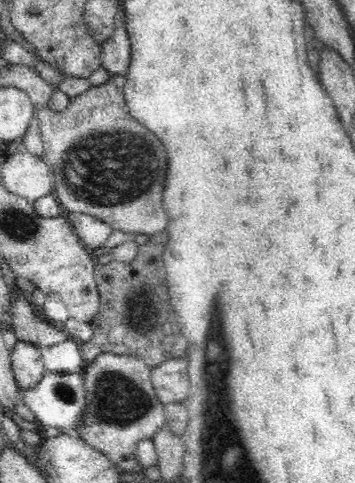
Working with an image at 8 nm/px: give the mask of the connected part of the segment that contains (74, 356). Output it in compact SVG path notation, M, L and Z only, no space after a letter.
M64 340L56 346L42 348L44 366L48 372L56 374L84 374L86 358L82 356L82 344Z

